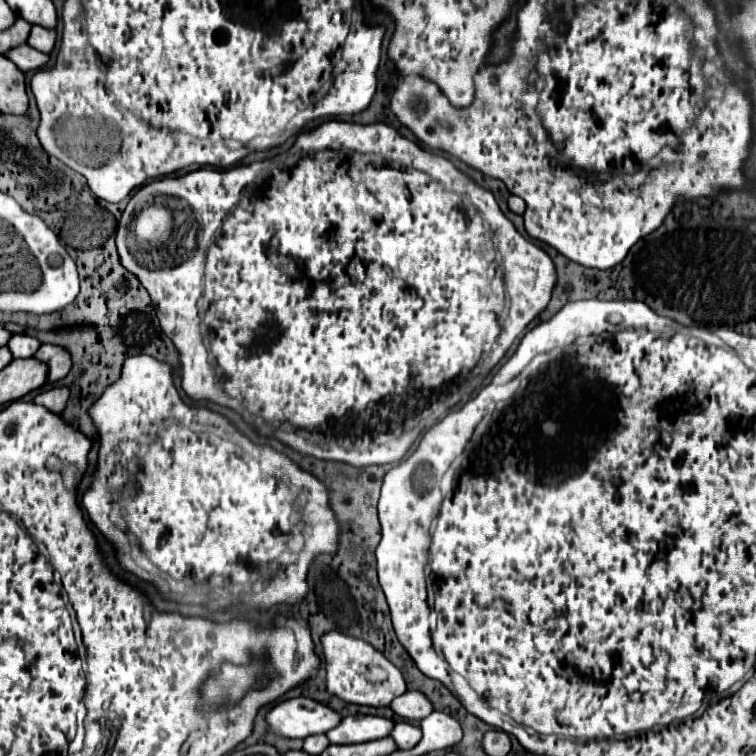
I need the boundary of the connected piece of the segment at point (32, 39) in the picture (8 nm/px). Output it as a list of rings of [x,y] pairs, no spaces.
[[[33,25],[31,35],[29,35],[29,45],[39,49],[41,53],[51,53],[57,41],[57,33],[51,29],[43,29],[39,25]]]

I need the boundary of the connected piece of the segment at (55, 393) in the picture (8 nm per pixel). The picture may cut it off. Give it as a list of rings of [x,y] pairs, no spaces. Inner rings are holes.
[[[53,387],[49,391],[43,391],[35,397],[35,403],[47,407],[49,411],[53,413],[63,413],[65,405],[67,405],[67,399],[69,399],[69,387]]]

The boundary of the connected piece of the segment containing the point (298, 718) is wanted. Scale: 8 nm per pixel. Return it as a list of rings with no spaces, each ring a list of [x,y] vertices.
[[[309,697],[281,701],[267,713],[271,731],[291,739],[305,739],[309,735],[327,733],[329,729],[339,725],[341,719],[343,717],[329,705],[323,705]]]

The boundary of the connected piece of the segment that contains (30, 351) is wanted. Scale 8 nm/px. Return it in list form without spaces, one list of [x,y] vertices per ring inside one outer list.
[[[13,335],[7,345],[9,345],[9,349],[11,349],[11,353],[13,353],[15,359],[17,357],[23,357],[23,359],[25,357],[33,357],[35,351],[41,347],[39,339],[29,337],[29,335]]]

